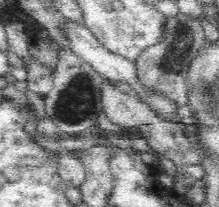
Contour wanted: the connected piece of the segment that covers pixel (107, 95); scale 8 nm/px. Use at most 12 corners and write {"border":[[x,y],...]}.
{"border":[[102,78],[109,121],[179,167],[200,164],[181,123],[160,118],[137,96]]}

